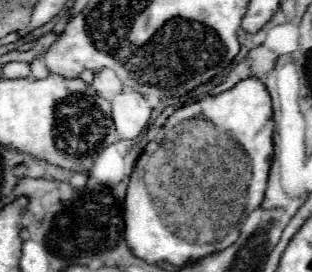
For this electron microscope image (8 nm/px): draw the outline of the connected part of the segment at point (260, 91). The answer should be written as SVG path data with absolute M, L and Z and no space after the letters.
M246 78L240 80L240 84L232 86L226 92L220 92L216 96L208 96L200 102L196 102L196 116L204 116L214 122L220 130L226 130L236 136L236 140L244 146L252 160L252 180L248 186L248 196L246 196L246 208L244 216L248 216L254 208L260 206L264 198L268 182L268 170L270 170L274 146L273 146L273 110L270 114L270 94L260 78Z

